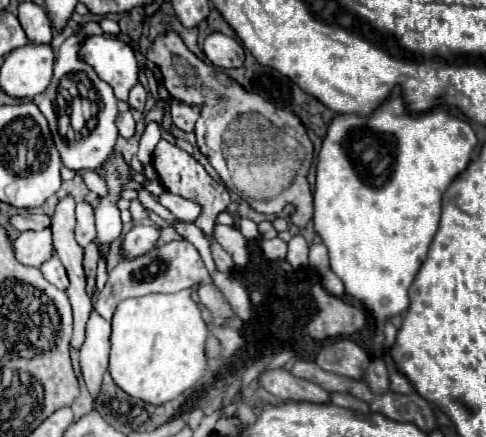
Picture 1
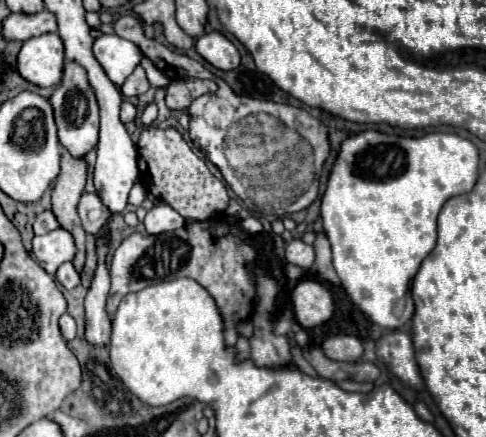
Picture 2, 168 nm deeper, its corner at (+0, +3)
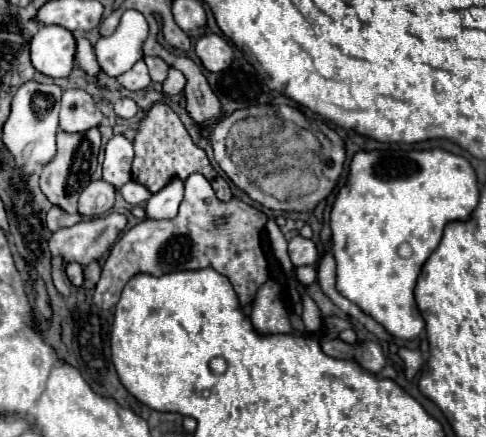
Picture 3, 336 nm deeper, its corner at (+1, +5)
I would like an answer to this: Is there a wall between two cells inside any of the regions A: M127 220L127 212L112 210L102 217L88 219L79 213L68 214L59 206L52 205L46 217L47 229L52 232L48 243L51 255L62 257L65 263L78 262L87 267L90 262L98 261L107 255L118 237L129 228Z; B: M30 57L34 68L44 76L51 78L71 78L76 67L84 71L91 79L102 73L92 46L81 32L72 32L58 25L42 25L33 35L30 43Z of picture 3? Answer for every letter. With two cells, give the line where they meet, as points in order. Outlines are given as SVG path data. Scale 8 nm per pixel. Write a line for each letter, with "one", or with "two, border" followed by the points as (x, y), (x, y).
A: two, border (84, 219), (68, 227), (57, 229), (52, 233)
B: two, border (74, 32), (75, 49), (76, 66)

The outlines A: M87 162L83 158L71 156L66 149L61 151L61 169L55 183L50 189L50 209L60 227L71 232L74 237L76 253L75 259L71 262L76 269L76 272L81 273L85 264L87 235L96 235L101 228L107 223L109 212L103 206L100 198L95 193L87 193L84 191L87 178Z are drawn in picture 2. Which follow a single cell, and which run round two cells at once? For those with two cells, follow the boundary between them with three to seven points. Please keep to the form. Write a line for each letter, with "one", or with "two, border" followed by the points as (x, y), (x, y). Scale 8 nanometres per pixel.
A: two, border (83, 190), (77, 203), (76, 211), (81, 228), (86, 235)

